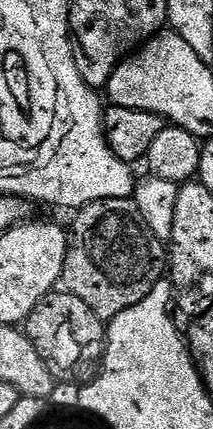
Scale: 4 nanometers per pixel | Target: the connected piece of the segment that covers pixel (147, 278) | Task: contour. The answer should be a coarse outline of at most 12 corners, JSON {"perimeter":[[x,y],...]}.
{"perimeter":[[133,198],[68,233],[64,287],[114,320],[167,272]]}

